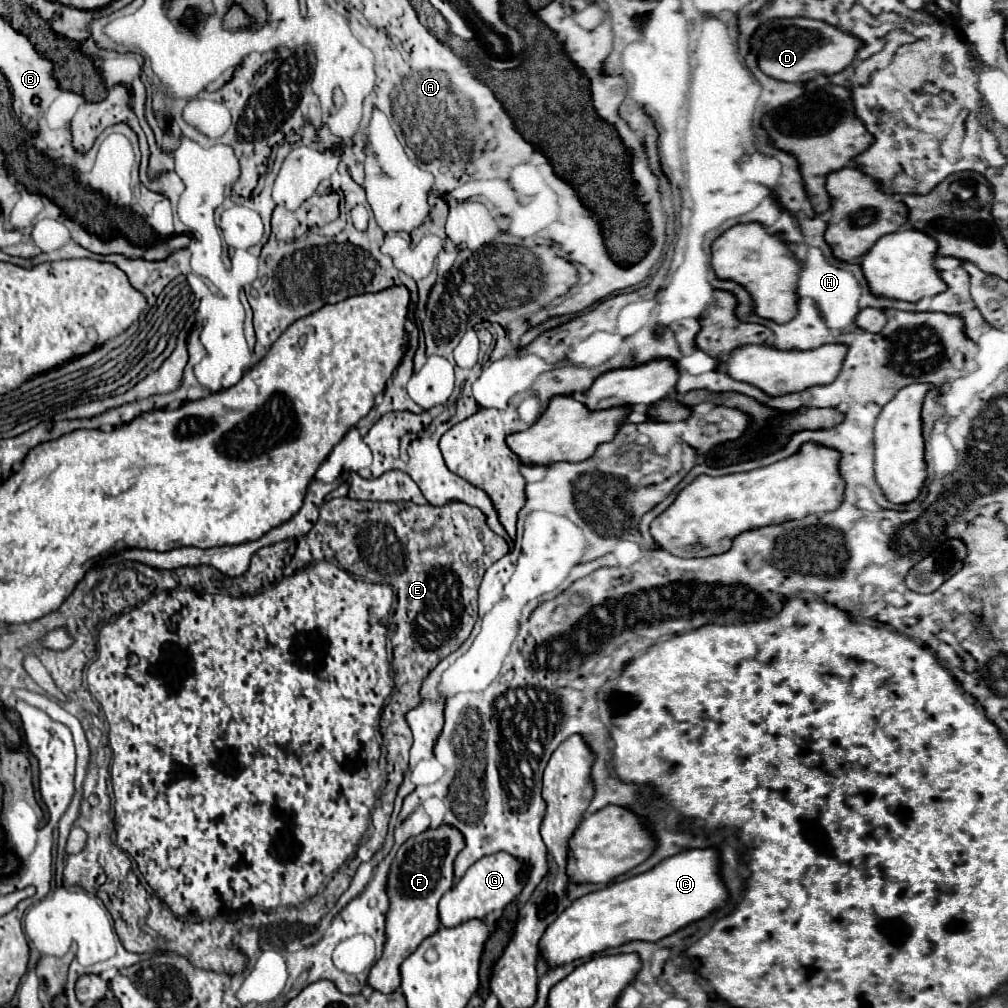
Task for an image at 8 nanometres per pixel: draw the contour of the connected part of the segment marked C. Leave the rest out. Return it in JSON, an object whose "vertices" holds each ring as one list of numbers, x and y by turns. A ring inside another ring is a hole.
{"vertices":[[685,850,663,860,649,872,613,882,573,900,541,936,539,964,557,968,633,940,657,942,689,922,705,918,727,902,727,890,717,868,717,850]]}

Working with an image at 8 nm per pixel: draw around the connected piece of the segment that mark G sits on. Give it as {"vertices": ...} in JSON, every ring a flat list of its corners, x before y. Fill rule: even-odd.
{"vertices":[[499,852,495,856,485,856,483,860,475,862,465,876,457,882,455,888,451,888,441,900,439,900,439,922,445,928,455,928,467,920,487,920,495,914,501,914,503,908,515,900,515,896,523,888,521,872,523,864,515,860,513,856,507,856,505,852]]}

